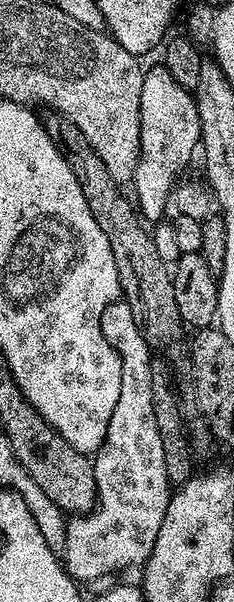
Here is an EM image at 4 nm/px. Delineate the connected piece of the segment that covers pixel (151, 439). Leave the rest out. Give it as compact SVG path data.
M124 301L111 303L101 312L99 322L105 328L108 344L118 347L120 401L116 401L116 409L112 409L106 439L92 459L98 502L89 515L75 515L67 522L66 548L60 552L70 578L82 585L145 564L152 545L156 545L156 537L164 530L172 494L168 469L164 465L164 441L160 441L156 429L156 409L152 409L155 360L151 349L136 325L136 317L132 317L132 309Z

